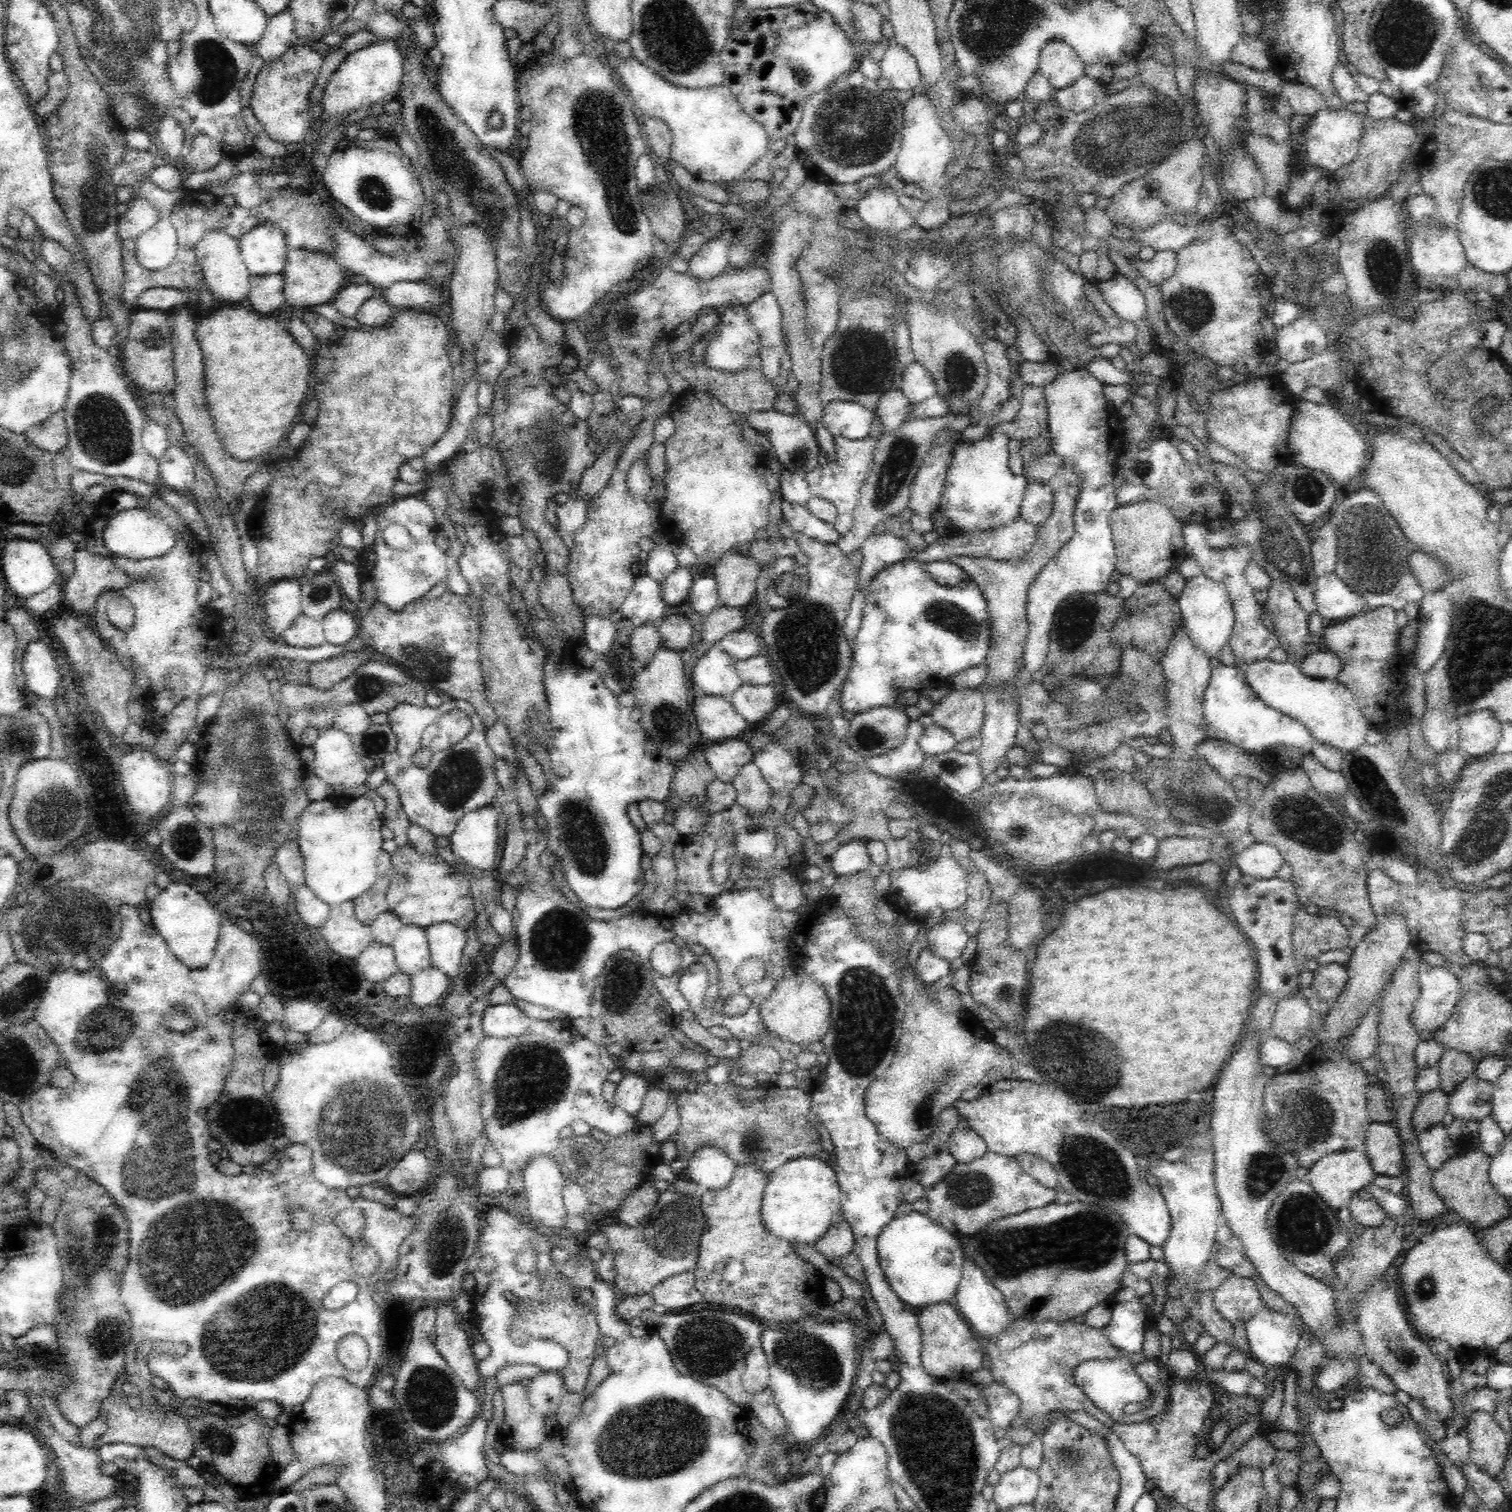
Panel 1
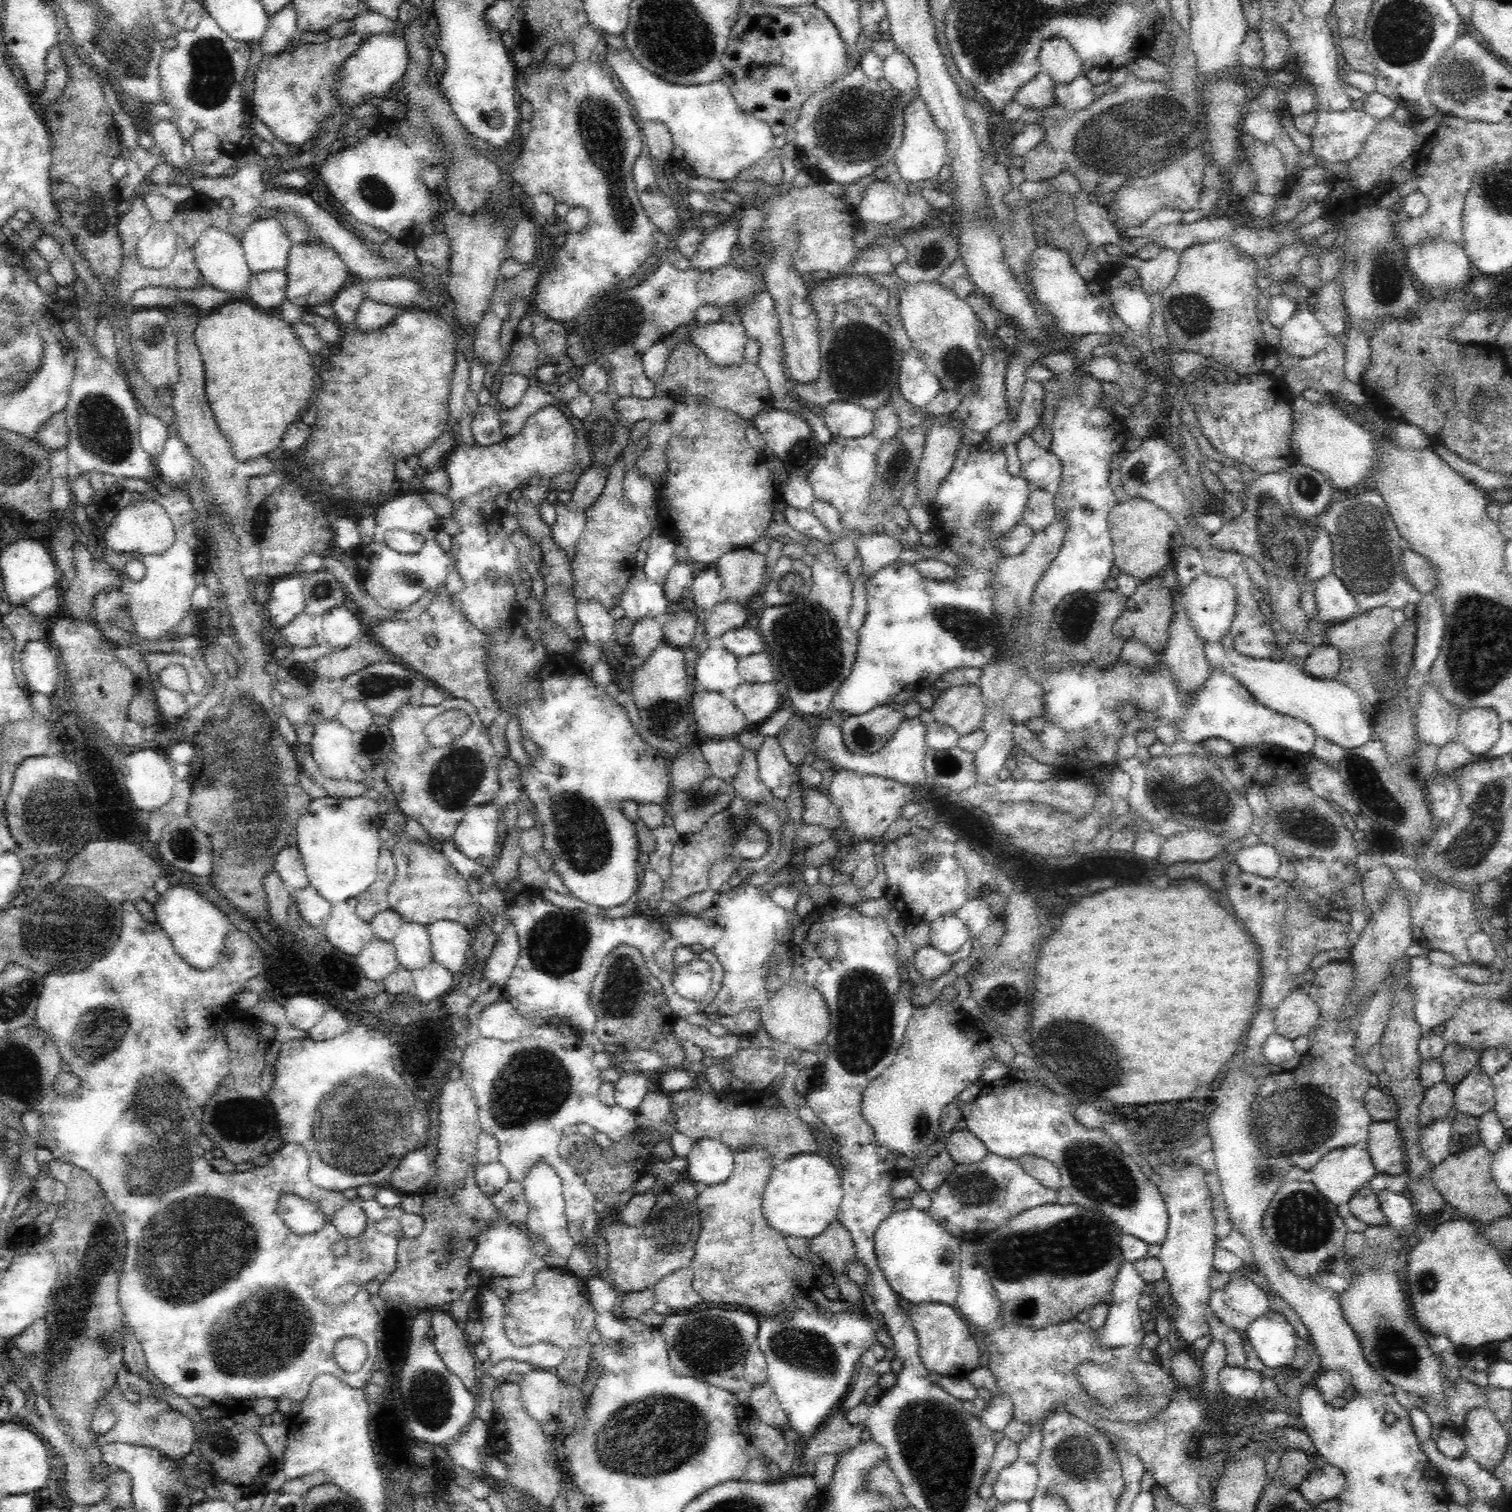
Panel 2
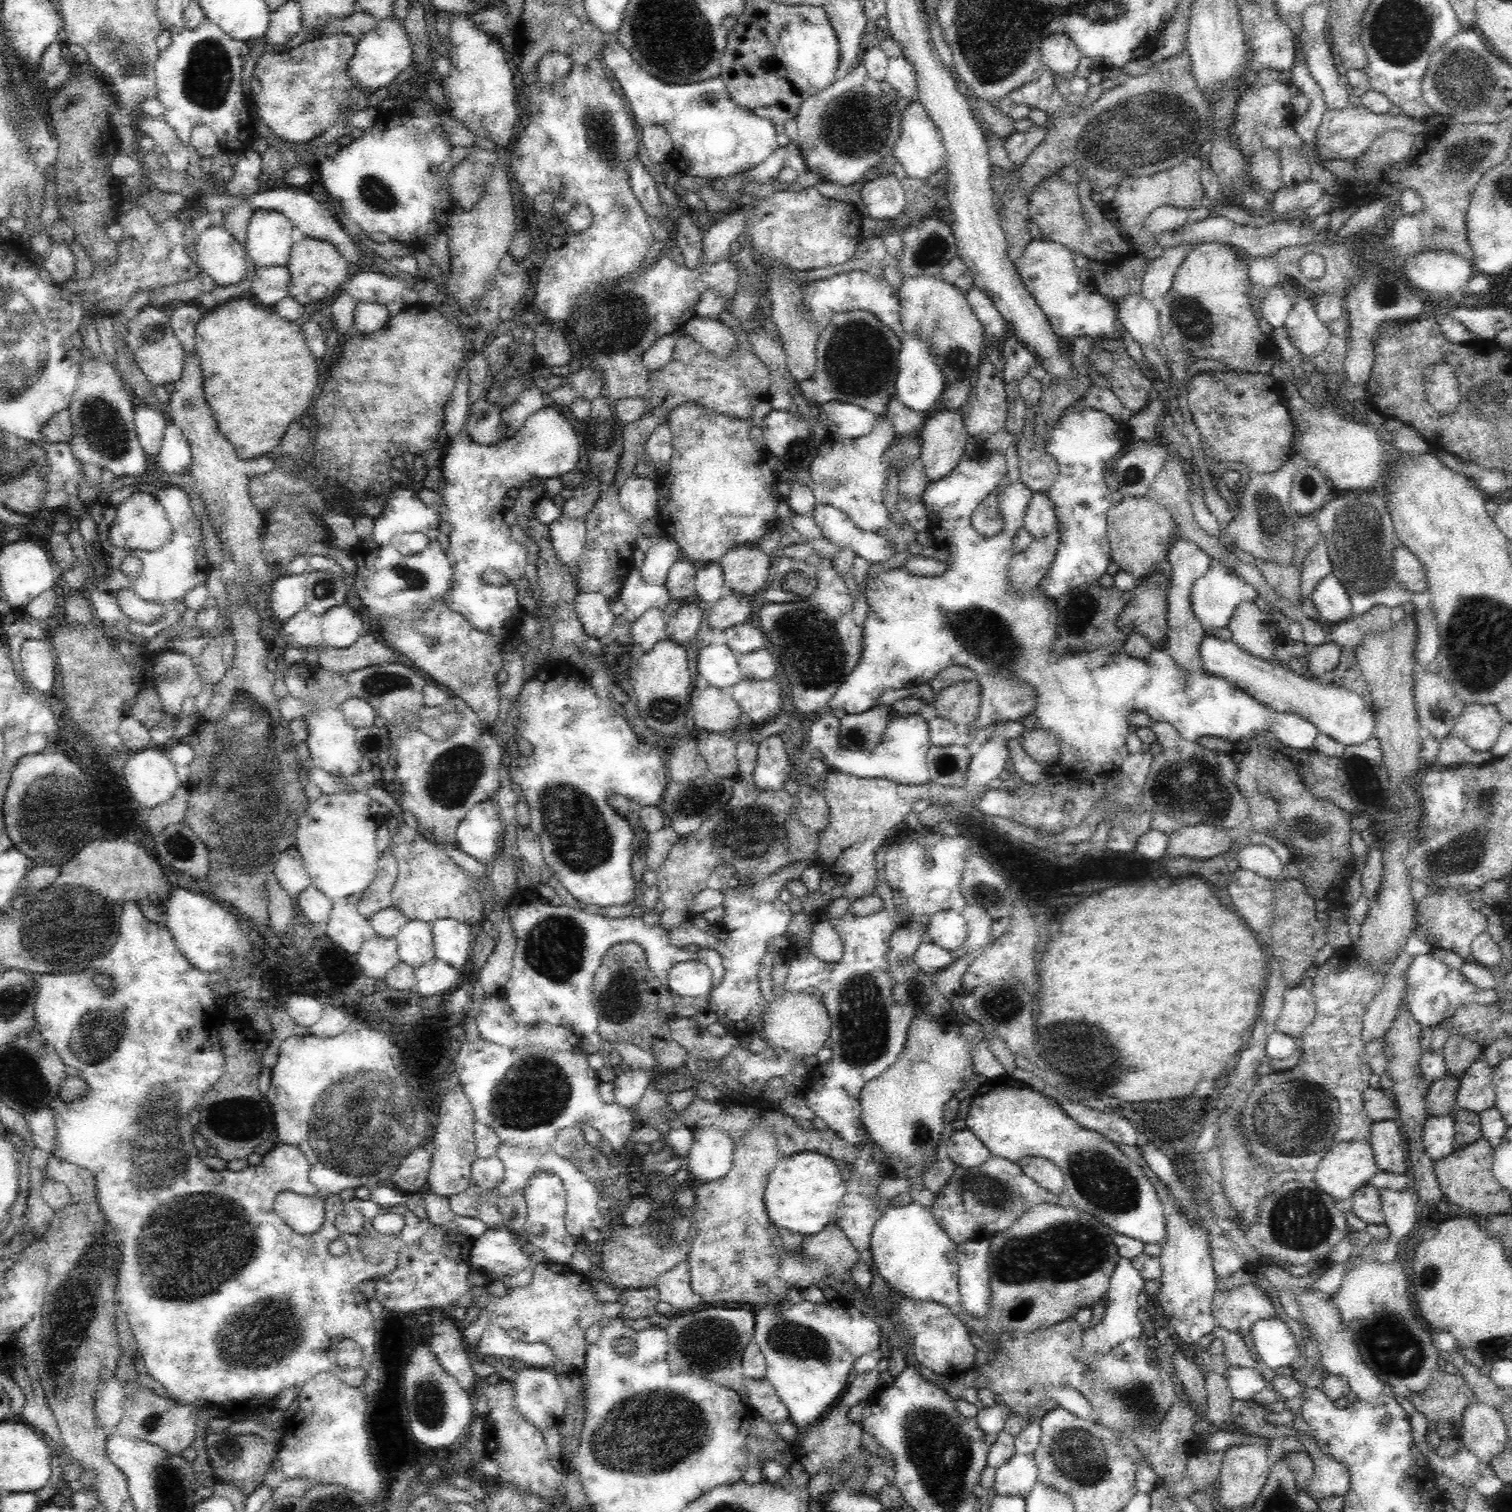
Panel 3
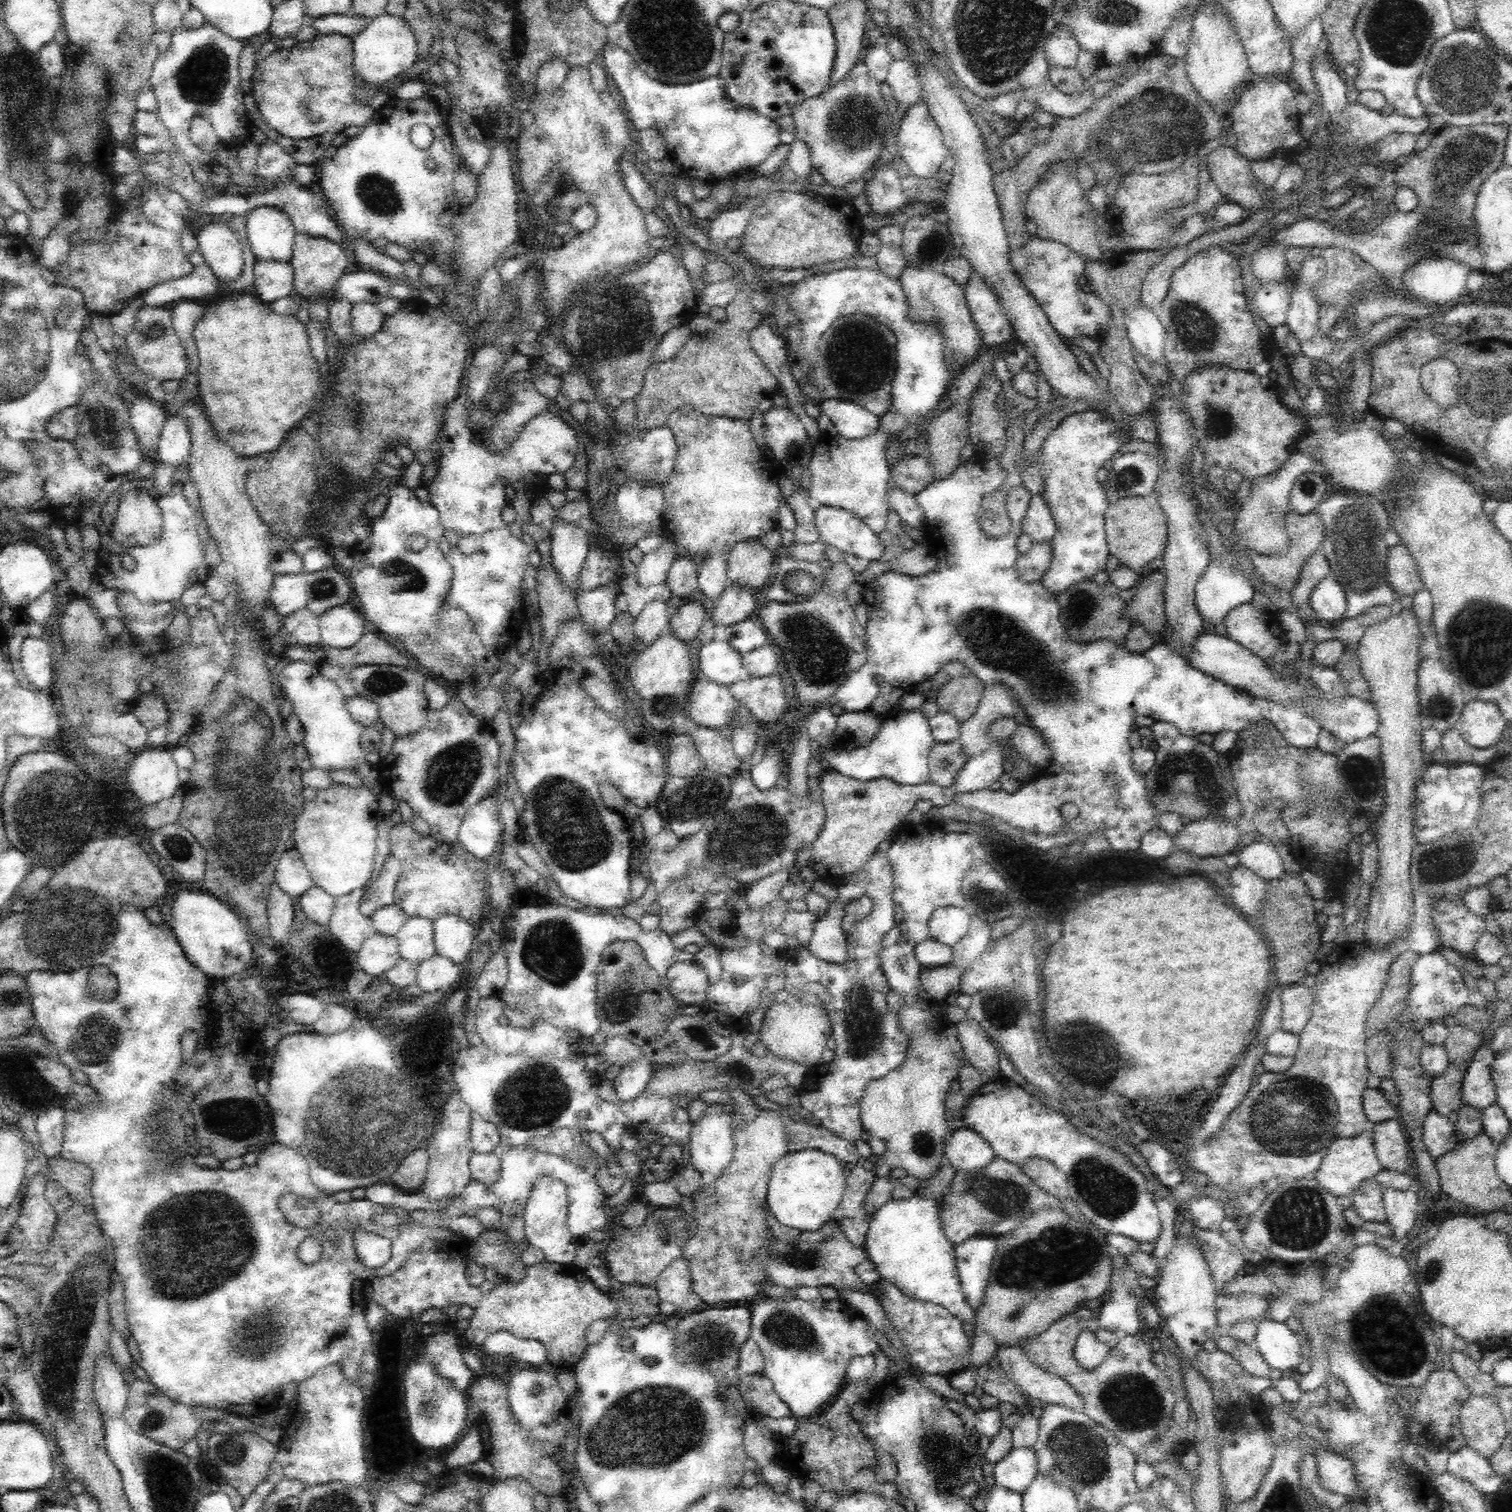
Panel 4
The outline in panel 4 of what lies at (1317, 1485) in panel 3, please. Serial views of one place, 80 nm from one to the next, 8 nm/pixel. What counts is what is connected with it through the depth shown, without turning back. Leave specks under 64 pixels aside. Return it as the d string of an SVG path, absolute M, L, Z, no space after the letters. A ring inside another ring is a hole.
M1322 1446L1312 1451L1316 1458L1320 1485L1327 1491L1347 1498L1356 1496L1358 1481L1356 1481L1354 1464L1351 1460L1330 1452Z

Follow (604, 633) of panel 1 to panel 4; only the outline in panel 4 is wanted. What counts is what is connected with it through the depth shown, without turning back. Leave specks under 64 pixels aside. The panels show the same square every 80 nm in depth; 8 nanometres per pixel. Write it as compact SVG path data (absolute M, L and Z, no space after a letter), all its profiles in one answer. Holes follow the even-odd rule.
M620 583L590 590L578 588L577 609L580 618L586 622L593 635L608 631L616 618L616 597L620 593Z

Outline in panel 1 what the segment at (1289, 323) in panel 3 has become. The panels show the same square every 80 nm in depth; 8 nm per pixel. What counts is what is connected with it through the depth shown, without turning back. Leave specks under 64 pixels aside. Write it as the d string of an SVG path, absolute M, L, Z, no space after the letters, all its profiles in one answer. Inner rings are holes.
M1311 315L1277 329L1275 343L1275 353L1289 363L1308 360L1331 345L1325 331Z

